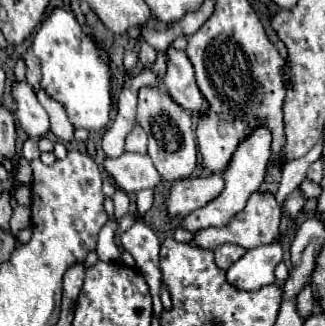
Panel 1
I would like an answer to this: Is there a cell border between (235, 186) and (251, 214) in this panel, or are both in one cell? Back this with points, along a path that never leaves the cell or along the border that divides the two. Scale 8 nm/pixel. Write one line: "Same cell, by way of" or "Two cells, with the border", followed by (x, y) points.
Two cells, with the border (195, 234), (204, 229), (224, 228), (246, 207), (250, 195), (260, 189)

